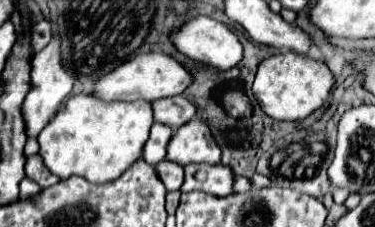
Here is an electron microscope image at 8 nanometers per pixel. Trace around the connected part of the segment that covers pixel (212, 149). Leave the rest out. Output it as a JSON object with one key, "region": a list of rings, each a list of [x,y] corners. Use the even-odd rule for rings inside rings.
{"region":[[[194,118],[188,124],[178,128],[178,132],[172,136],[172,140],[168,144],[168,154],[166,154],[168,160],[172,160],[180,166],[194,164],[194,162],[216,164],[216,162],[220,162],[220,156],[222,156],[222,152],[214,140],[210,128],[200,118]]]}

